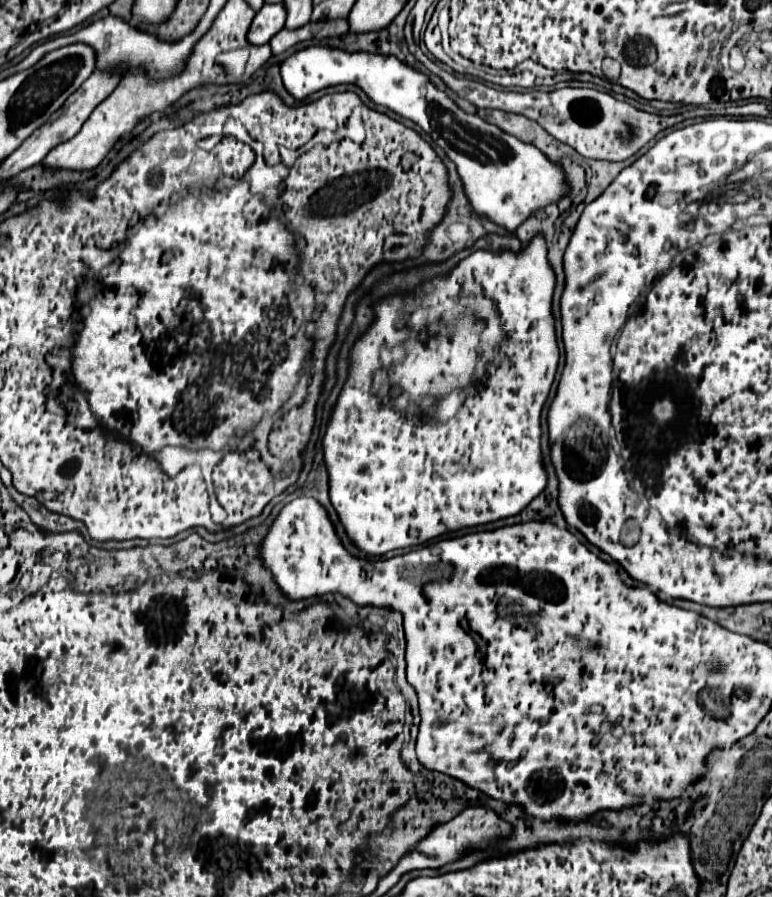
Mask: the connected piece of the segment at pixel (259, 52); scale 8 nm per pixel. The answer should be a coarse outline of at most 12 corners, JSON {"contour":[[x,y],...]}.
{"contour":[[269,45],[251,47],[245,79],[271,57]]}

